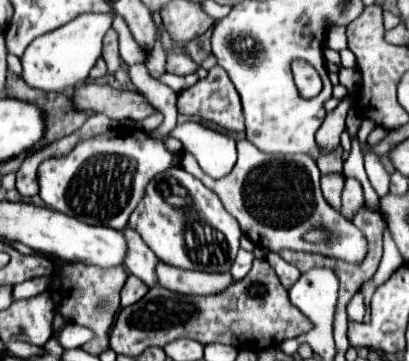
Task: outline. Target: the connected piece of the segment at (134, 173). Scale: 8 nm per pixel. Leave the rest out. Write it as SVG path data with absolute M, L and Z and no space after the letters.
M138 127L110 129L94 139L82 139L78 145L64 157L50 157L38 167L40 197L50 207L68 217L74 217L88 225L104 225L112 229L124 229L128 225L130 213L136 209L144 197L148 181L172 165L172 153L164 147L162 141L148 137L146 131Z

